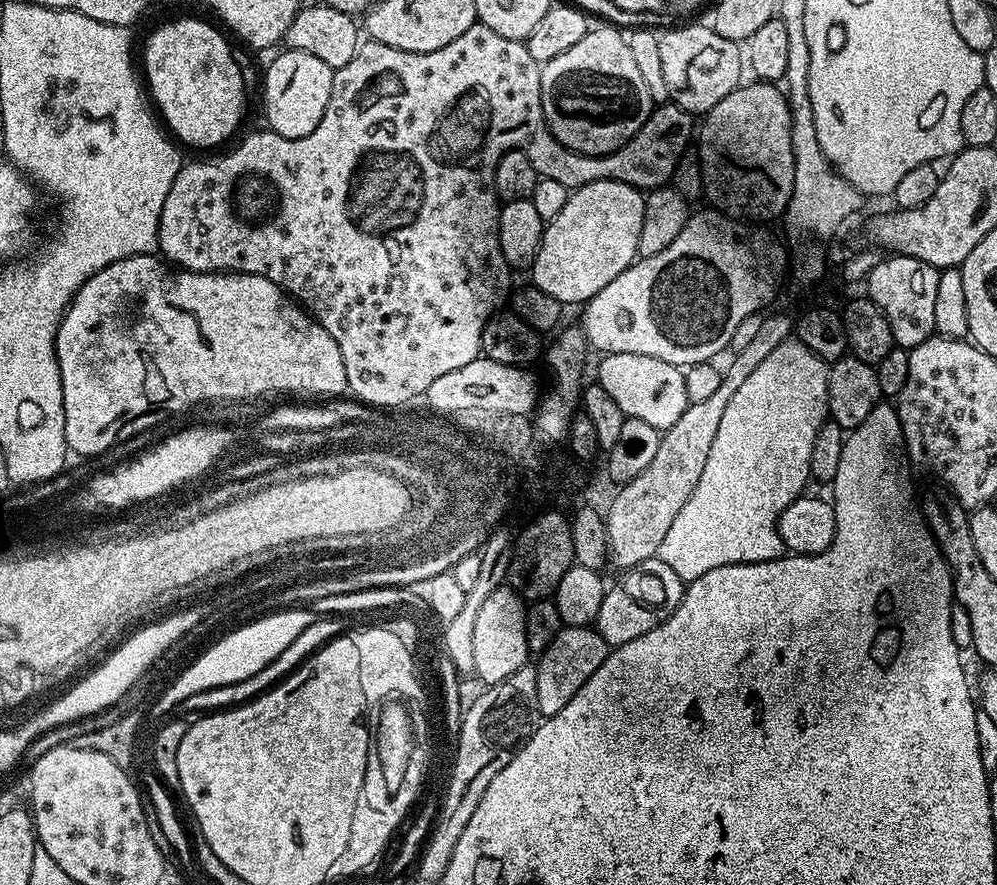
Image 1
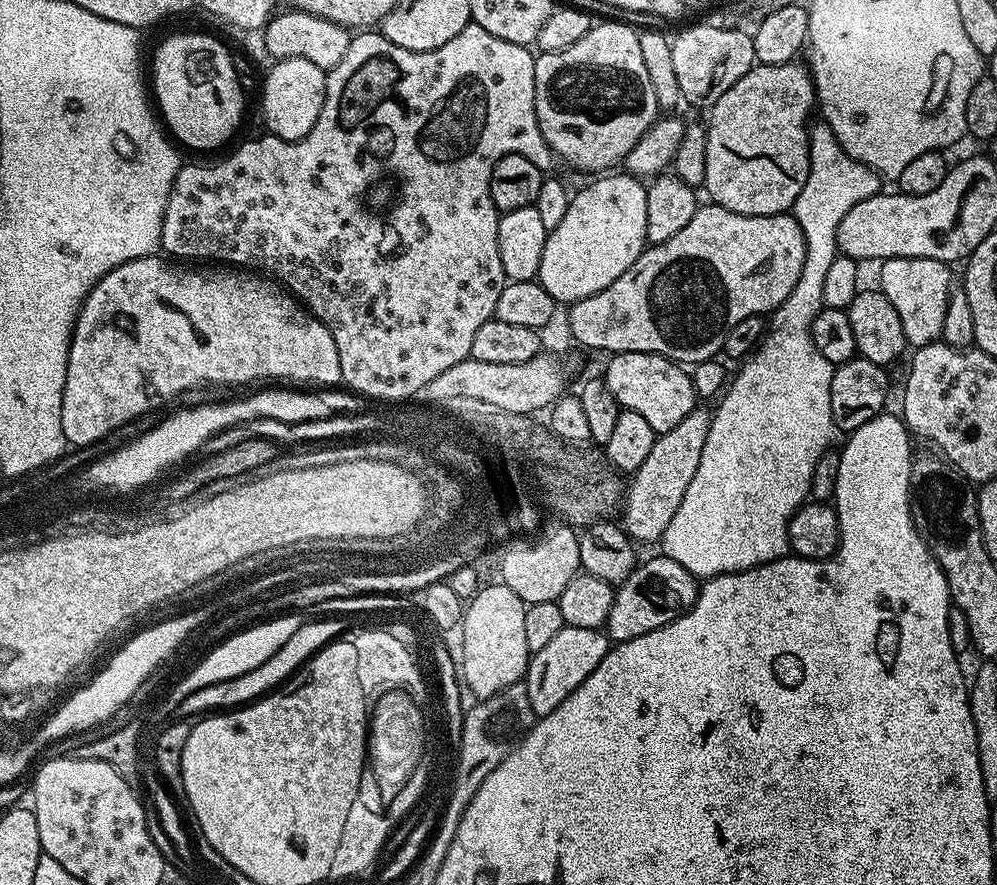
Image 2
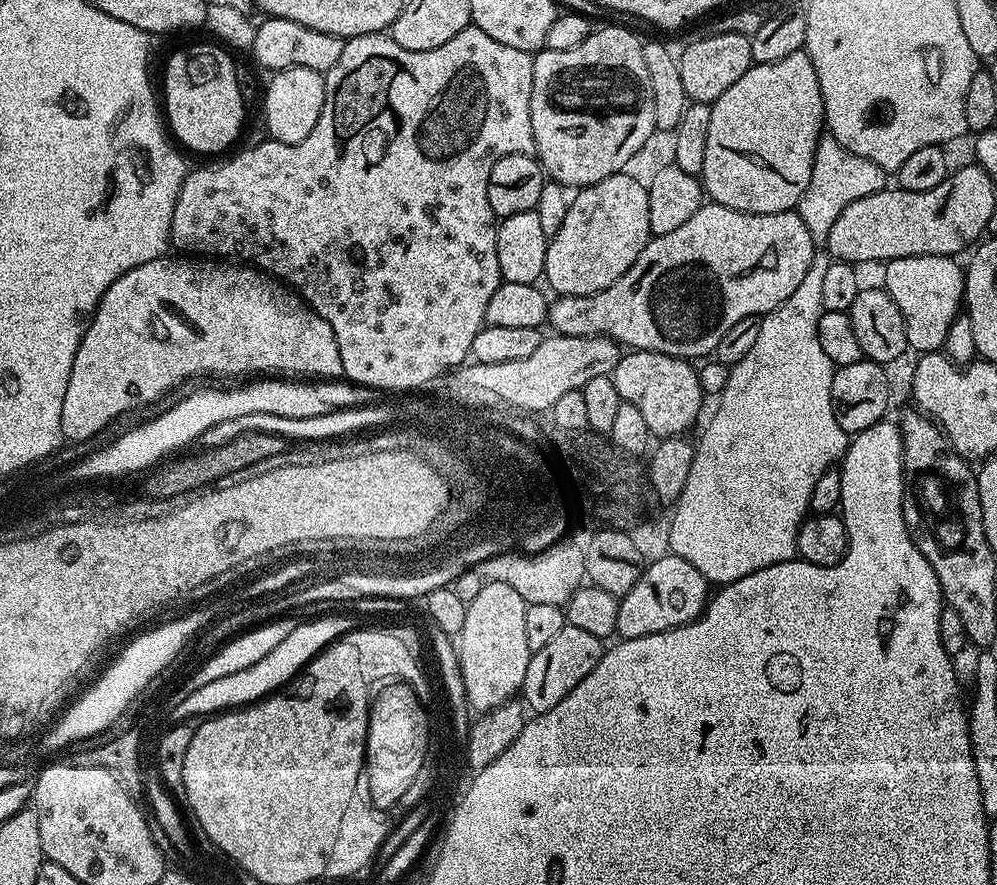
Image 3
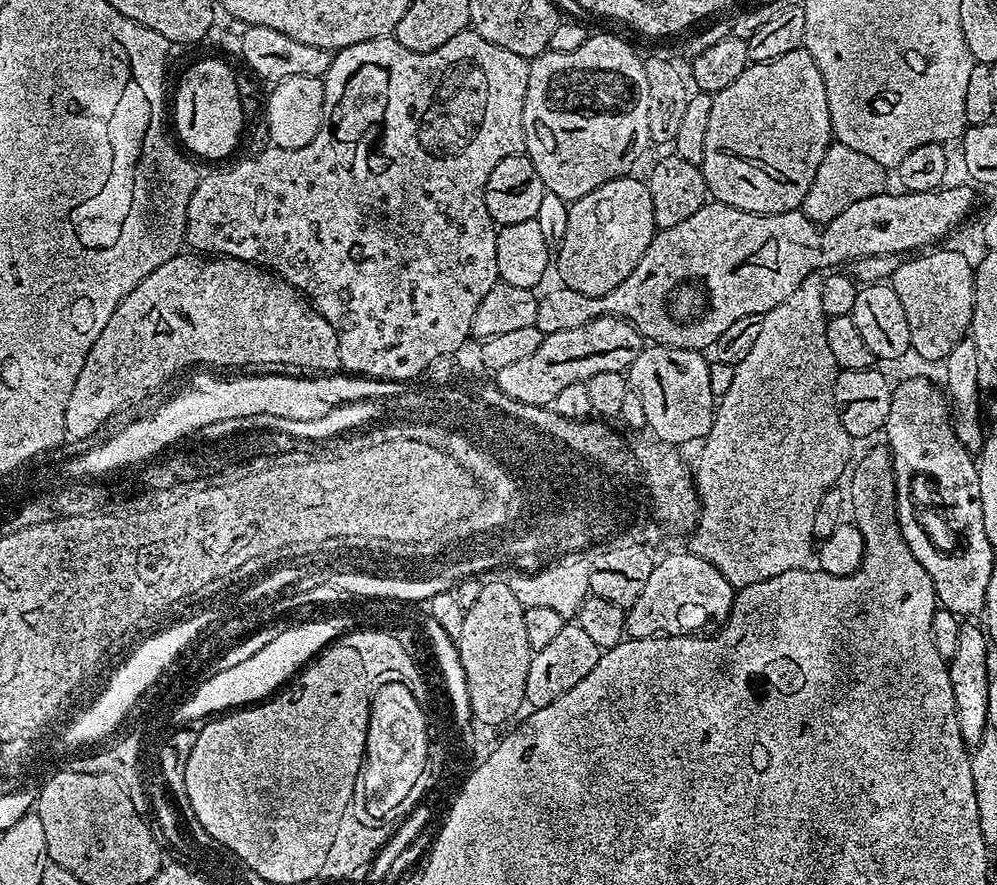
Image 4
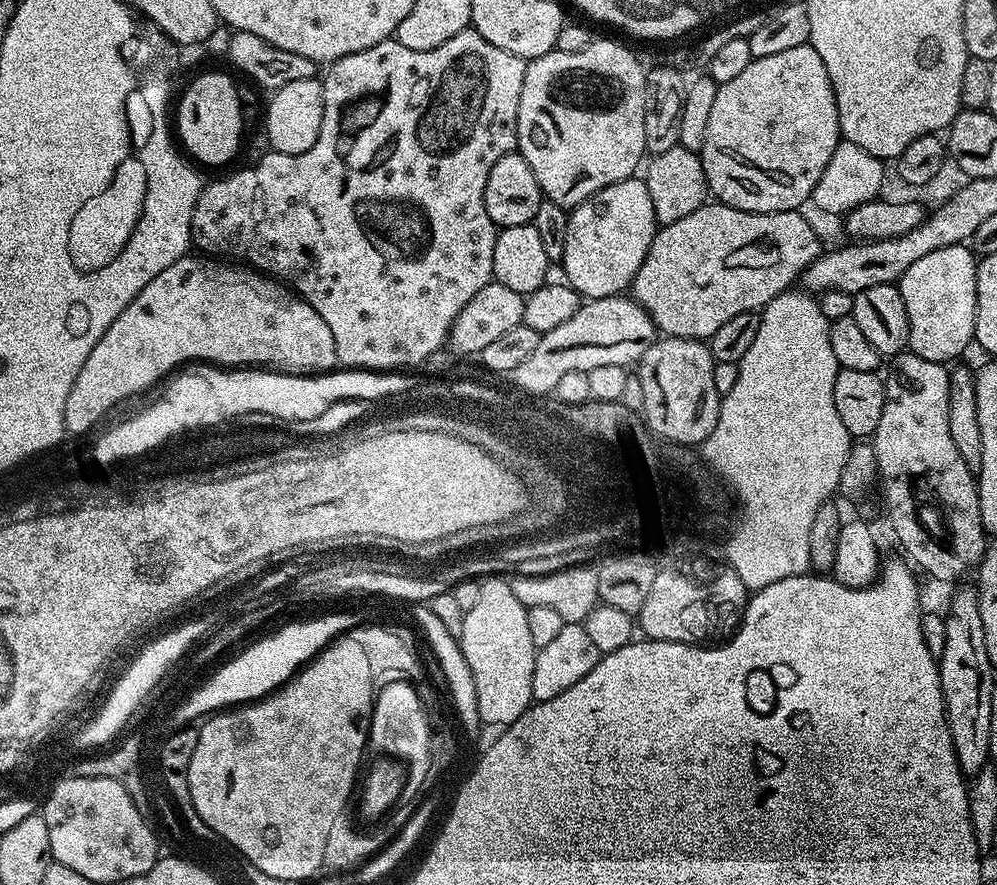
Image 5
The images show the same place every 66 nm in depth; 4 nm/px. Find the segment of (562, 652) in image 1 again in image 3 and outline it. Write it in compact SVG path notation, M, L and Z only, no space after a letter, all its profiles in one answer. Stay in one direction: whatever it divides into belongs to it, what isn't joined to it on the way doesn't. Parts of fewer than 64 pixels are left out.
M566 626L542 650L532 653L530 666L526 666L526 678L522 689L522 700L533 713L549 712L594 666L598 666L601 656L606 651L605 645L594 634L586 634L586 630Z

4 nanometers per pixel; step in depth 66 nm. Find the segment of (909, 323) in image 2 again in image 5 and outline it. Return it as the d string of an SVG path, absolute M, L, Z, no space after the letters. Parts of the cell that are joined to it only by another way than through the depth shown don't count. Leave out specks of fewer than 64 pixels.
M967 243L951 244L942 250L934 250L930 254L926 254L926 258L918 258L918 262L914 262L914 266L910 266L910 270L906 270L904 277L898 282L900 293L902 294L902 302L906 302L906 318L910 318L910 338L908 339L908 348L918 358L926 358L926 362L938 362L947 365L948 360L951 362L959 361L960 355L968 348L968 343L973 343L976 334L976 265L977 257L974 255L971 247Z

